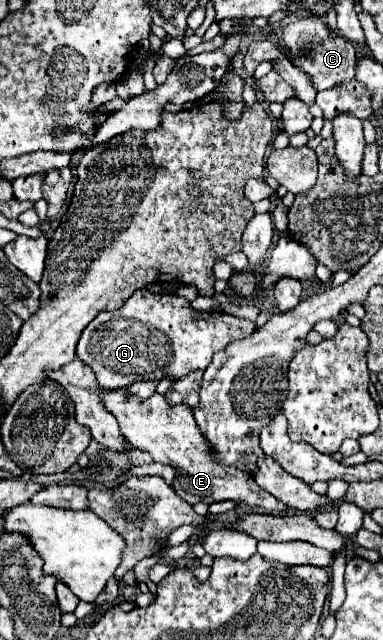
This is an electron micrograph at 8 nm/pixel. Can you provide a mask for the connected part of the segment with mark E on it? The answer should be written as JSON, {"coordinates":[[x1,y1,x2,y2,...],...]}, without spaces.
{"coordinates":[[100,388,98,396,102,396,104,408,116,416,120,424,120,432,126,436,130,444,150,452,154,462,170,464,176,470,178,482,174,482,174,490,188,504,198,504,198,502,212,504,222,500,236,500,236,502,246,502,250,506,262,506,270,512,282,512,288,508,268,492,262,492,262,488,254,484,254,478,248,476,248,472,242,472,234,466,222,466,210,456,210,446,206,438,200,434,190,406,186,404,172,406,166,400,166,396,158,392,154,392,146,400,140,400,134,394,130,394,128,388,118,388,118,390]]}

